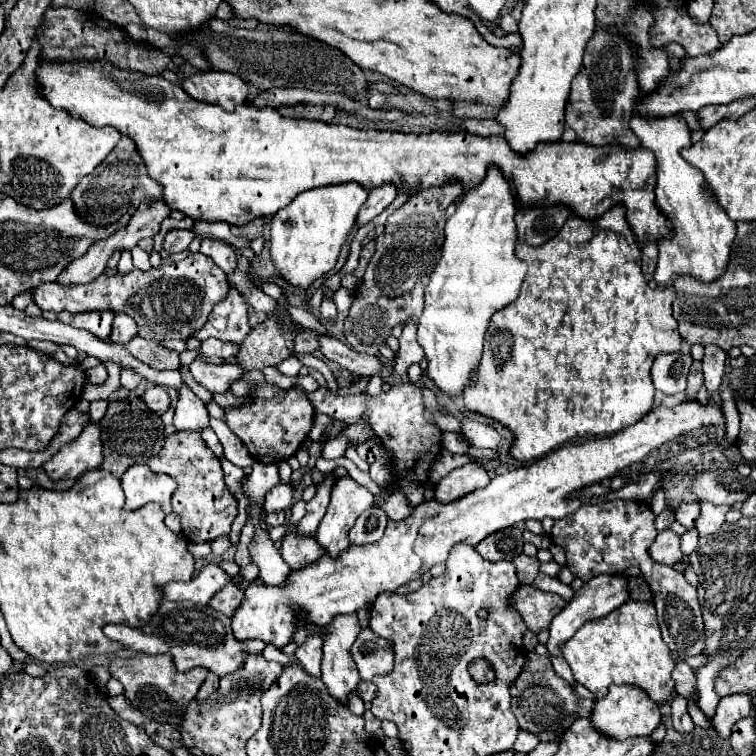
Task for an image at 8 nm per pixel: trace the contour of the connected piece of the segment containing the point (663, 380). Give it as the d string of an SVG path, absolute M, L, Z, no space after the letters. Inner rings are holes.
M683 351L657 355L653 369L651 369L655 389L663 391L665 395L685 391L687 373L691 369L691 363L693 363L693 357L689 353L683 353Z

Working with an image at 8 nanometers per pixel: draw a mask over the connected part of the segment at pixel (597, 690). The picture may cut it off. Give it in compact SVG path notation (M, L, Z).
M627 601L609 615L589 621L563 645L563 657L575 679L597 699L607 695L607 687L611 683L635 685L659 705L669 703L675 697L675 681L671 679L675 659L661 639L653 603Z

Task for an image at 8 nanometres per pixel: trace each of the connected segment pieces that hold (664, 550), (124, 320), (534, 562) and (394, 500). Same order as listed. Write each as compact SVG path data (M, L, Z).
M671 529L659 533L653 541L653 545L649 547L649 555L651 559L655 559L657 563L663 565L675 565L683 559L683 553L679 549L679 535L675 535Z
M117 313L115 321L113 321L113 331L111 331L111 341L113 343L129 343L133 337L137 335L137 323L125 315L125 313Z
M521 553L519 557L515 557L515 567L517 567L517 575L519 575L519 581L523 585L529 585L533 583L533 579L539 575L539 565L541 561L537 557L529 557L525 553Z
M393 493L393 495L389 495L385 501L375 501L375 505L379 505L379 507L389 515L391 521L405 519L405 517L411 513L411 507L407 505L403 493Z

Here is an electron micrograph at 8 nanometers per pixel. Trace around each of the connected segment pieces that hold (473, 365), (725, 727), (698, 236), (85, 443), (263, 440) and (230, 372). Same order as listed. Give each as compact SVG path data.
M491 167L487 177L463 195L455 215L445 223L441 261L425 287L425 307L417 327L417 341L429 361L427 375L445 397L459 397L473 385L491 315L519 295L527 265L515 257L515 205L509 183Z
M731 695L731 697L723 697L719 701L719 707L715 711L715 717L711 719L711 725L717 733L717 739L725 741L731 737L731 729L733 725L751 715L751 699L749 695Z
M635 115L631 117L631 131L639 137L643 147L655 153L657 203L675 229L671 239L661 239L657 243L659 261L655 281L659 285L667 285L675 275L691 275L699 283L713 283L715 279L721 279L731 253L731 243L735 239L735 221L731 221L723 207L719 207L717 199L709 191L703 173L691 167L687 159L683 159L681 149L691 145L691 135L685 121L679 115L655 121L647 121Z
M87 423L77 441L67 443L59 453L45 463L45 473L51 481L57 479L77 479L79 475L93 471L103 461L99 425Z
M289 391L285 397L251 399L239 409L223 408L226 424L246 445L249 452L261 463L287 461L307 441L313 427L313 413L309 399L301 391Z
M195 359L189 365L189 371L191 371L193 379L213 395L227 393L231 389L231 383L241 379L241 375L243 375L243 369L239 369L239 365L235 365L235 363L213 365L213 363L205 363L201 359Z

